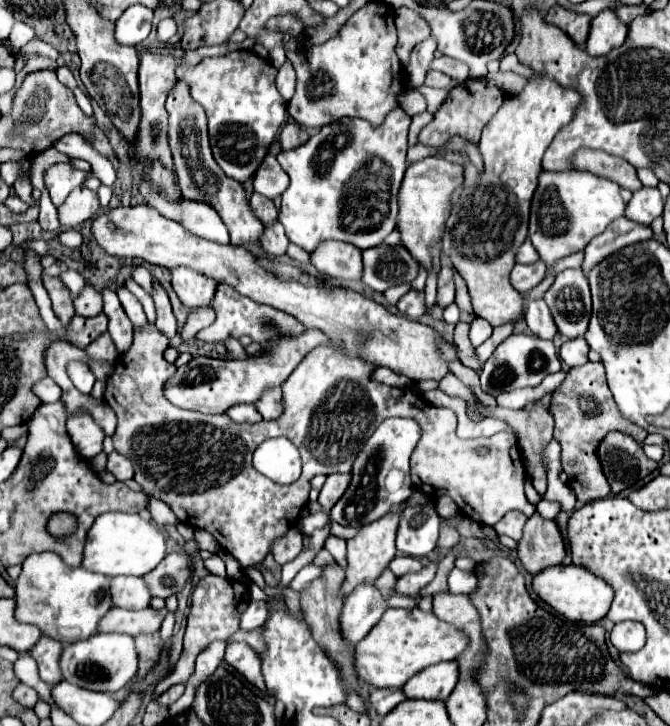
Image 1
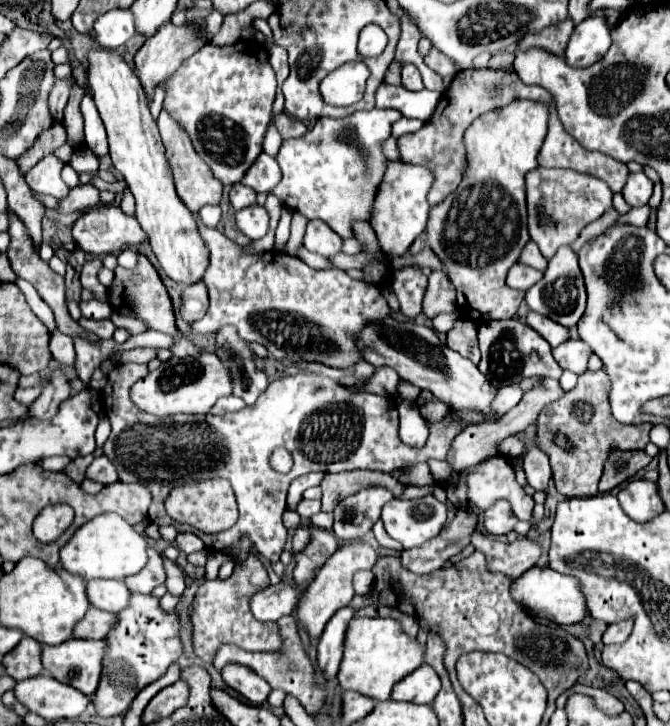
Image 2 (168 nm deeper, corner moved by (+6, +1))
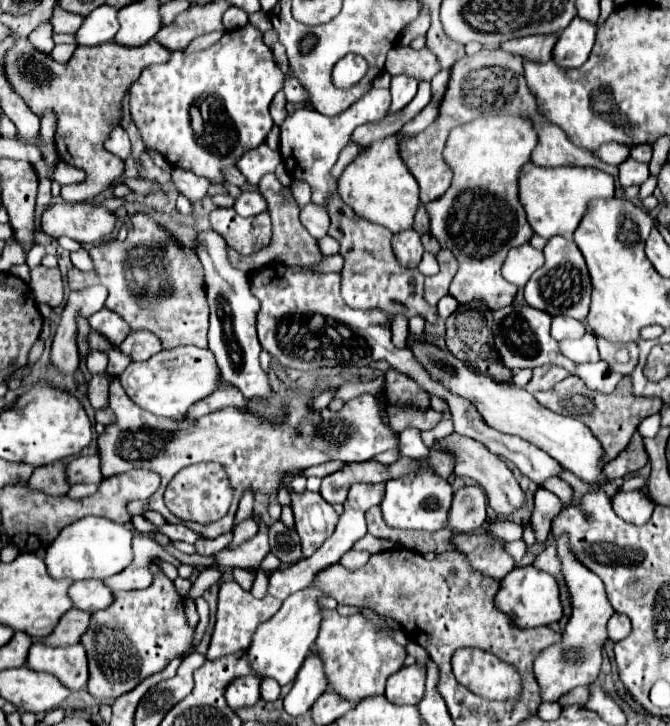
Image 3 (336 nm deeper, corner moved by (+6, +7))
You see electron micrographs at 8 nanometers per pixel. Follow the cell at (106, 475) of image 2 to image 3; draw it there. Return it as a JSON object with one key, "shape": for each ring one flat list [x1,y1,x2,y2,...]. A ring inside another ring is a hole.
{"shape":[[98,454,94,456,78,456,68,464,68,480,70,484,100,484,102,482,100,460]]}

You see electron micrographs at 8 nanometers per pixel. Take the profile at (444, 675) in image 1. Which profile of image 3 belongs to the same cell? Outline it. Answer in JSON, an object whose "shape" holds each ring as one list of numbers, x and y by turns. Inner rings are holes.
{"shape":[[412,664,394,672,386,682,386,698,394,704,418,704,426,690,426,666]]}

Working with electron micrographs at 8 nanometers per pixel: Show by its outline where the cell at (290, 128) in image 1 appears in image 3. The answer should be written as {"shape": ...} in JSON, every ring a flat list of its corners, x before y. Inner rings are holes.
{"shape":[[278,92,274,96,274,100,270,104,270,116,272,116,272,120,274,120,276,126,280,126,282,120,288,116,288,112,286,112,286,98,284,98,282,92]]}

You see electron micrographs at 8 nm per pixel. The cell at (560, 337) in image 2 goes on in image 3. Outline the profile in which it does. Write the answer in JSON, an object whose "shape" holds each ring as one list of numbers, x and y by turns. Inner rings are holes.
{"shape":[[554,316,552,318,552,328,550,328,550,334,554,336,554,340,564,340,564,338,578,338,586,332,584,324,574,320,574,318,568,318,568,316]]}

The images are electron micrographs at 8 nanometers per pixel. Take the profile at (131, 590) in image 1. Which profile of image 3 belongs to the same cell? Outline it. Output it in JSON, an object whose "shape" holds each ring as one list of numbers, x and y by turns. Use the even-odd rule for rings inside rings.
{"shape":[[80,580,70,586,70,598,76,608,96,612,114,602,114,592,110,592,104,580]]}

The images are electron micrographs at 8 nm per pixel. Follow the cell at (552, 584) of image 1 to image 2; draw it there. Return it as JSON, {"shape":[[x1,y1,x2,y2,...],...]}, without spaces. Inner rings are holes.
{"shape":[[534,566,534,568,526,570,520,578,516,578,512,582,510,594,516,602,520,602,522,608,526,608,530,612,536,612,538,618,548,620,548,622,556,622,560,626,576,624,586,614,586,600,584,600,584,594,580,592,580,586,574,582,574,578,558,574,550,568]]}

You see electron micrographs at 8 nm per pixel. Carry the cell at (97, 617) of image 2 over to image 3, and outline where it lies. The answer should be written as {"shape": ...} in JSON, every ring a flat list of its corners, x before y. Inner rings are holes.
{"shape":[[78,608,68,610,68,612,60,618,56,630,54,630,48,638,44,638,44,642,50,644,50,646,68,646,68,644,80,642,80,636,82,636,82,634,88,630,88,626,90,626,90,618,92,618,90,612,82,612,82,610,78,610]]}

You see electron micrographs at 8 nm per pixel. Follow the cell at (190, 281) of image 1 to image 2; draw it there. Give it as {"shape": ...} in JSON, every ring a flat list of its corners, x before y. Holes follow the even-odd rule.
{"shape":[[94,44,90,50,90,88,108,132,110,158,114,168,124,176,128,190,136,198,136,218,142,230,148,234,164,272,182,284,194,284,202,280,208,266,208,250,202,238,198,238,192,212,184,206,182,200,178,200,170,168,166,166,158,126,150,116,148,98,140,86,138,76,120,56]]}

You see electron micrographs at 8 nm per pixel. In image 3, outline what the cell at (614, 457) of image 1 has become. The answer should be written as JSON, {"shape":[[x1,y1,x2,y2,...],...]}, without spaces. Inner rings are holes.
{"shape":[[636,432,632,436,630,444,626,446,626,450,604,466,604,476,608,480,616,480,616,478,622,478,622,476,626,476,630,472,640,470,646,462,648,462,648,454,646,454,642,436]]}

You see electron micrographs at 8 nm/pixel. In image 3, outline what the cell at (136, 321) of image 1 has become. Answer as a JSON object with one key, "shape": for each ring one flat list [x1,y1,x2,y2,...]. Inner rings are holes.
{"shape":[[84,248,78,250,78,252,72,252,70,256,72,256,72,264,74,264,78,270,84,270,84,272,94,270,94,262,90,260,90,256,88,256,88,252,86,252]]}

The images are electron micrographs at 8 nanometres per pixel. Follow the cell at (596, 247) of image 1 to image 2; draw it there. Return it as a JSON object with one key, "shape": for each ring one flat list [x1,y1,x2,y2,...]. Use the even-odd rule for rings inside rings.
{"shape":[[644,204,644,206,632,208,628,214,620,216,618,220,620,220,620,222,630,222,630,224,634,224,634,226,646,226,650,212,652,212,652,210,650,210,650,206,648,206,648,204]]}

